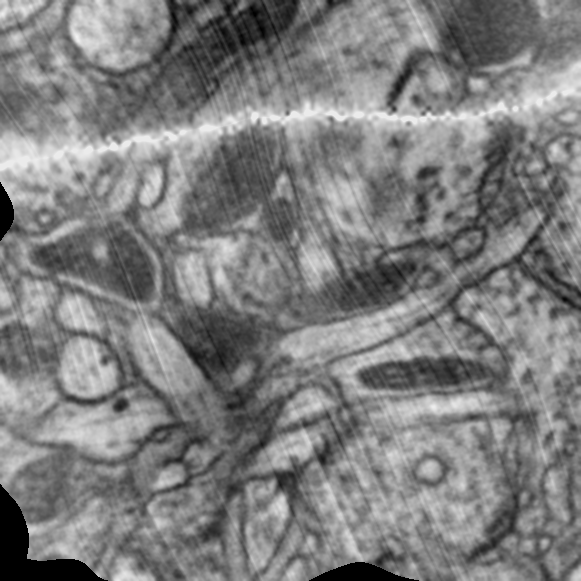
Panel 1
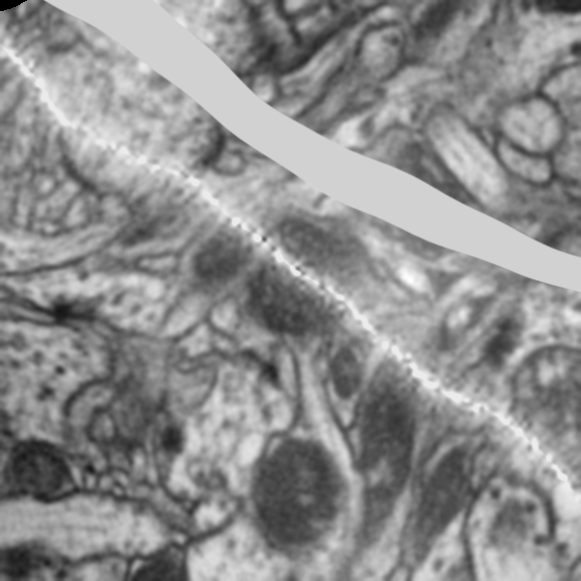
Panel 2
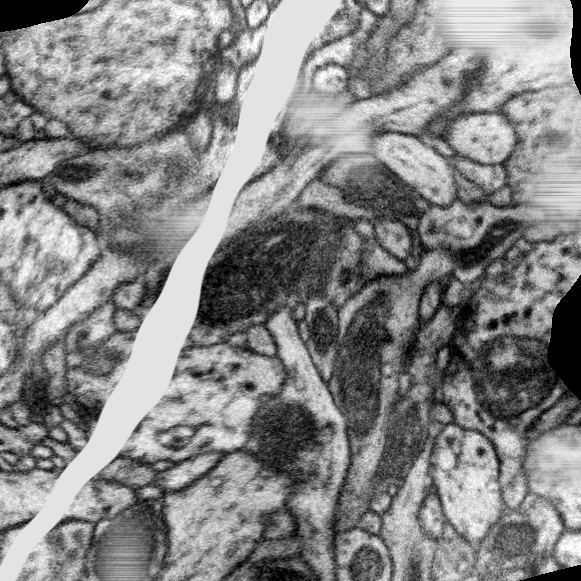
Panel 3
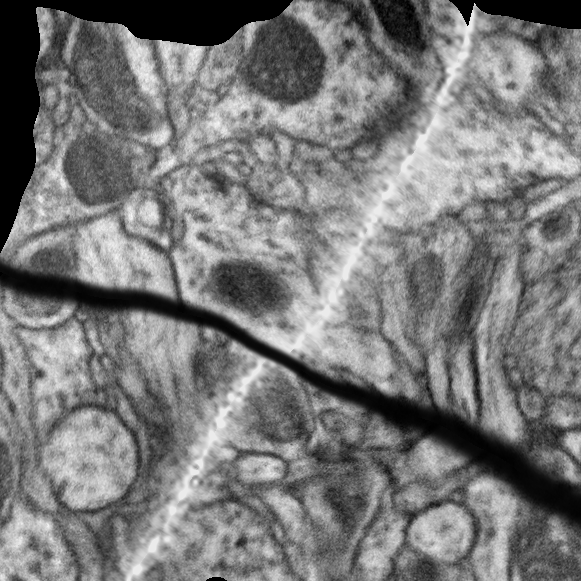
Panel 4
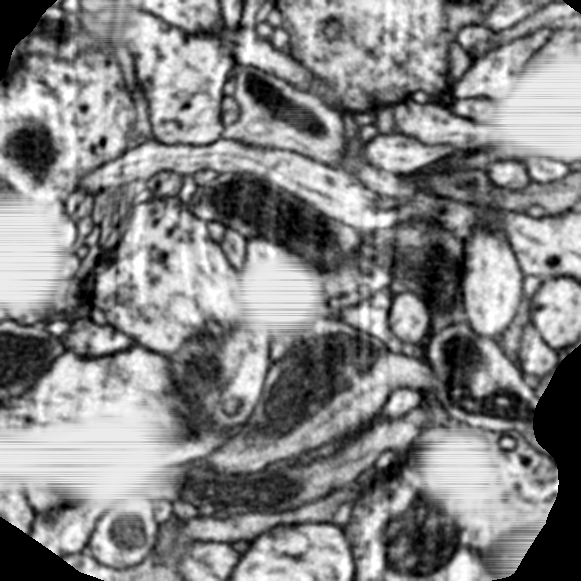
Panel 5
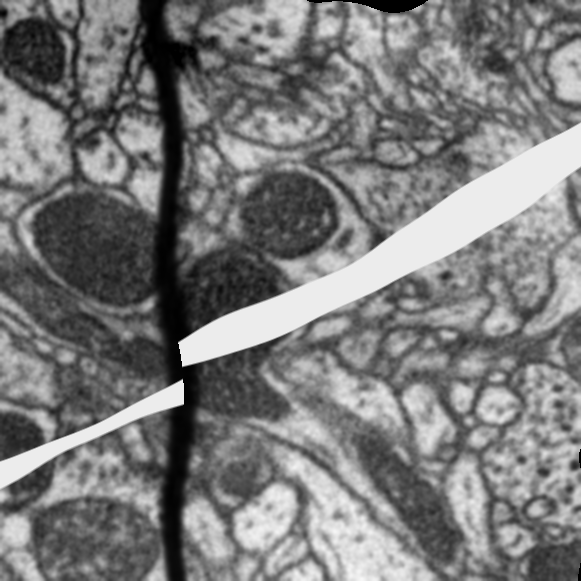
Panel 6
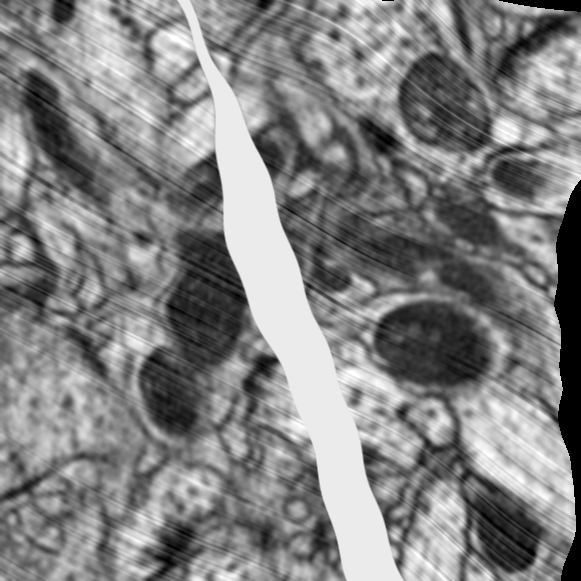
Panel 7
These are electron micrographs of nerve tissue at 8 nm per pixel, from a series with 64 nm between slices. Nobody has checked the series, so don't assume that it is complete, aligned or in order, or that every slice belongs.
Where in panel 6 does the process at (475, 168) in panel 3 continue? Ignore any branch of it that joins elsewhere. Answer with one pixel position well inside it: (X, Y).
(293, 548)

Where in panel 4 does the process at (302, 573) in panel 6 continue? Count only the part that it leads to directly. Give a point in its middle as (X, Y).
(445, 532)

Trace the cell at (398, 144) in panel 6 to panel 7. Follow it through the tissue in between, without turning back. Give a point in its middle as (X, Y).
(82, 472)

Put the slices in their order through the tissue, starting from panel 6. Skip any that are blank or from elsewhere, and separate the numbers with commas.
6, 7, 2, 3, 5, 1, 4

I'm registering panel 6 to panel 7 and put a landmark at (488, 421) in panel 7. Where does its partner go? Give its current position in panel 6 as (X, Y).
(42, 159)

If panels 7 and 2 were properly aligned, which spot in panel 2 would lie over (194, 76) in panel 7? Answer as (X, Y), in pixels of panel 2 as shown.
(522, 157)

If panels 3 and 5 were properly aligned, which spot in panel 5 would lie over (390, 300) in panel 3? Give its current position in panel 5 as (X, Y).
(369, 360)

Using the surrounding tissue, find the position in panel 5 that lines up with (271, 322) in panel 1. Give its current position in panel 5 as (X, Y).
(359, 242)

